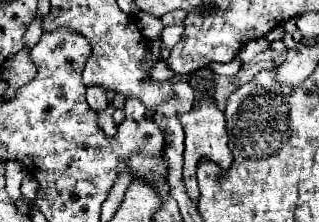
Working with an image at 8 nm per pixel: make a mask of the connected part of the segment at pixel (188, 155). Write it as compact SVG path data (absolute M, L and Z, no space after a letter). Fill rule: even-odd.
M207 94L203 96L187 114L181 114L179 116L181 124L183 124L183 130L185 130L185 152L183 152L183 158L185 158L185 164L183 164L183 182L187 186L187 192L193 200L199 198L199 188L197 188L197 176L195 176L195 168L197 168L197 162L199 158L209 158L213 162L219 164L219 168L227 170L231 166L231 160L233 160L233 154L231 150L227 148L227 130L225 130L225 116L223 112L219 110L219 106L215 104L213 96Z

